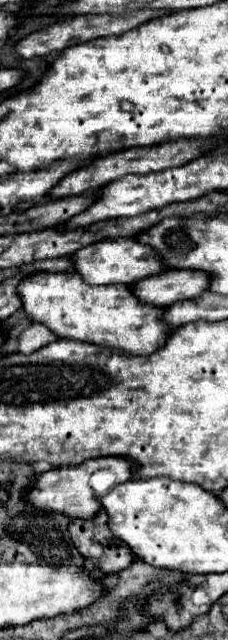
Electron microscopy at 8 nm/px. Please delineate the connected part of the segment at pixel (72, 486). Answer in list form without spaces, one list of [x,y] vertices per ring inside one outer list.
[[[97,458],[97,460],[83,462],[81,466],[55,468],[55,470],[39,474],[33,480],[33,486],[29,488],[29,504],[37,506],[37,508],[55,510],[59,514],[65,514],[69,520],[73,520],[73,518],[91,518],[101,508],[101,504],[97,500],[97,494],[89,484],[93,472],[97,472],[97,470],[111,470],[115,474],[115,480],[119,480],[119,482],[127,482],[127,480],[133,478],[131,462],[127,458]]]

